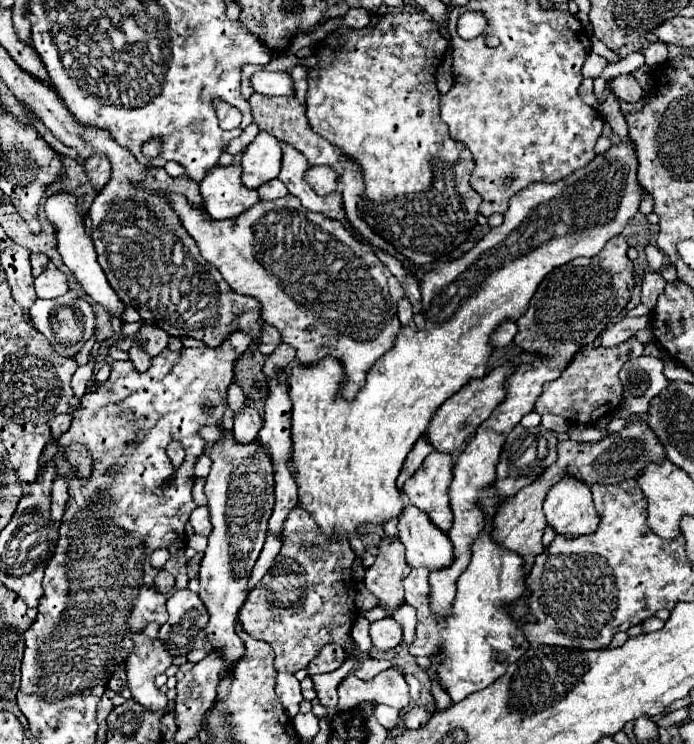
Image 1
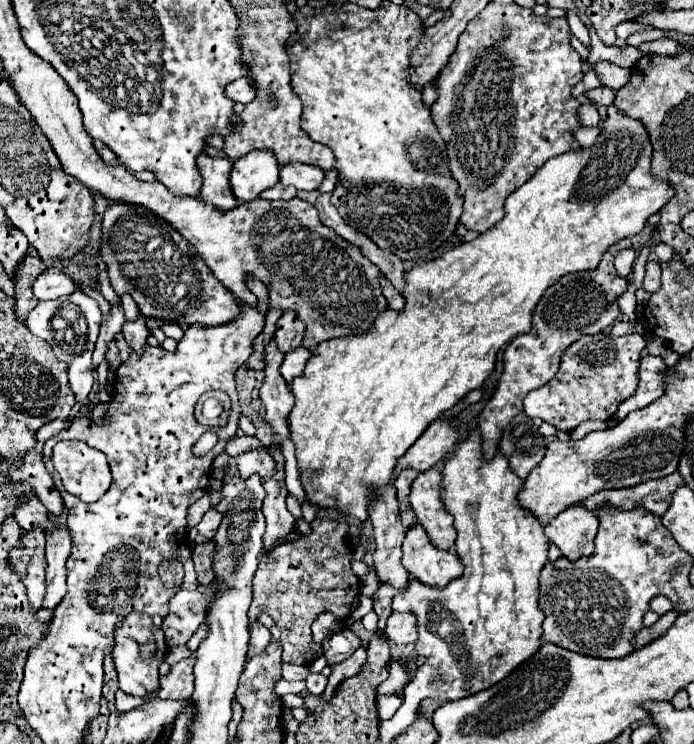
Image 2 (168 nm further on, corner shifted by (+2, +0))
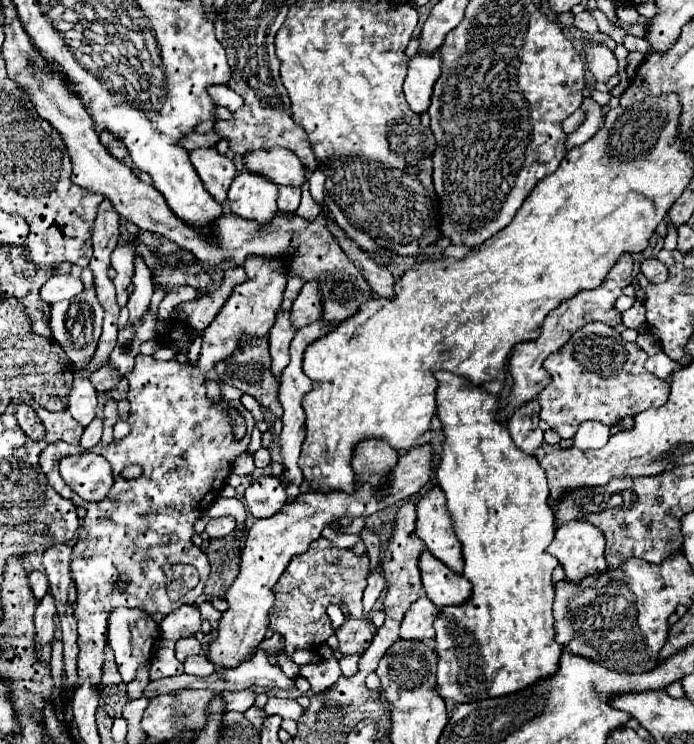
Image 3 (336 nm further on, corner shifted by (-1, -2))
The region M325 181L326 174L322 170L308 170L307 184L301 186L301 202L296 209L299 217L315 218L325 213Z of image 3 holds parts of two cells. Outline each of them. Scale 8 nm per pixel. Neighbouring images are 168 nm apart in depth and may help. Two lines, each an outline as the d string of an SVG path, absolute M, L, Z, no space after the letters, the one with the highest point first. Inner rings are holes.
M322 170L309 171L307 174L307 184L312 198L318 206L325 207L324 203L324 191L325 191L326 174L322 173Z
M308 184L301 186L301 202L296 212L298 212L299 217L305 218L315 218L317 215L325 213L324 207L318 206L312 198Z

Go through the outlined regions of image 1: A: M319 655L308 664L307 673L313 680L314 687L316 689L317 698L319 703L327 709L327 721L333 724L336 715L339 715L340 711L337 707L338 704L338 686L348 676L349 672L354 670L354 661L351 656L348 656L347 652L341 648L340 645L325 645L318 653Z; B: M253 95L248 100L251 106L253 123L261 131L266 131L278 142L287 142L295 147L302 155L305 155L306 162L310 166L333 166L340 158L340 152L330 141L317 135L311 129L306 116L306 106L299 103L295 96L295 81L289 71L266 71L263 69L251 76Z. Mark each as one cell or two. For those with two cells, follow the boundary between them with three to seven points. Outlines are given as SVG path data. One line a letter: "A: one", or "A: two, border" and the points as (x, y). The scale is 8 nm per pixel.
A: two, border (347, 655), (338, 668), (311, 676)
B: two, border (255, 92), (274, 95), (293, 97)

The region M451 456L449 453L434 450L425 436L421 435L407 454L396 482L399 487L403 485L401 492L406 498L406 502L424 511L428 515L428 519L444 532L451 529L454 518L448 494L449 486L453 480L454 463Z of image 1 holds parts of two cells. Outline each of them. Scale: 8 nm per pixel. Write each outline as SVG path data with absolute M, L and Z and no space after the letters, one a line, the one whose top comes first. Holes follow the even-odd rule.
M421 435L417 442L413 444L413 448L407 454L401 472L399 472L399 479L397 479L396 485L403 485L404 481L409 479L411 475L417 472L417 469L421 467L425 457L429 455L429 452L434 451L434 448L430 446L424 435Z
M436 450L429 452L417 472L404 481L401 491L408 504L415 505L424 511L428 515L428 519L444 532L451 529L454 518L448 494L449 486L453 480L454 463L451 456L449 453Z

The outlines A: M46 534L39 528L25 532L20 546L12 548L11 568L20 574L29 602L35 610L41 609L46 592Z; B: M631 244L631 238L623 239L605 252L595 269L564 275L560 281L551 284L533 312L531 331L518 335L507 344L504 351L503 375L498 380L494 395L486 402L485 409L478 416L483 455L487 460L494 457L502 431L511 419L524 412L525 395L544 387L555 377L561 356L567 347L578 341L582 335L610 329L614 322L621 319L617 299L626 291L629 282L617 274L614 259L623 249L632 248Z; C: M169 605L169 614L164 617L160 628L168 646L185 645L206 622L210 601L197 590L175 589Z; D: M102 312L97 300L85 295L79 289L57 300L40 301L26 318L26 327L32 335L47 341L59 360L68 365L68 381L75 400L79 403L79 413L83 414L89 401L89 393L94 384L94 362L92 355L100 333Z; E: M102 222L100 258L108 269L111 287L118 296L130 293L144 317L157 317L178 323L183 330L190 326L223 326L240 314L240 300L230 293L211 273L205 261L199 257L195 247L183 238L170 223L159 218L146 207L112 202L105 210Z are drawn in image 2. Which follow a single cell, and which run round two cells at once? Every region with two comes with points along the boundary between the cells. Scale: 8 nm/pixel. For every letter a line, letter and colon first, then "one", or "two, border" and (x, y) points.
A: one
B: one
C: one
D: one
E: one

